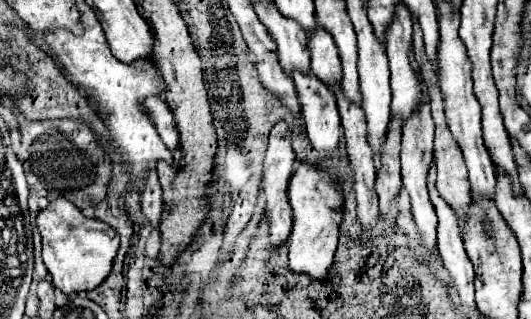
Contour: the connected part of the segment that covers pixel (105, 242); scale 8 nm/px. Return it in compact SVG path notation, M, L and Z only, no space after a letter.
M57 198L37 214L37 228L43 238L43 264L53 276L53 286L63 294L93 290L109 276L119 250L117 232L109 224L97 218L85 218L67 198Z

